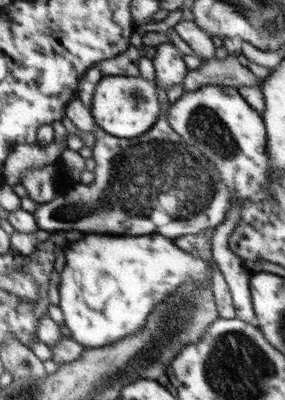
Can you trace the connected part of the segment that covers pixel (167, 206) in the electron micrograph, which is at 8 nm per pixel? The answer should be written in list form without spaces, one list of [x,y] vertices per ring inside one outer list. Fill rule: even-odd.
[[[158,119],[158,121],[147,131],[141,134],[141,136],[135,137],[134,139],[129,138],[117,138],[111,134],[107,134],[101,126],[95,123],[95,146],[92,149],[92,157],[96,162],[95,166],[95,179],[92,185],[82,185],[81,182],[76,182],[74,185],[65,191],[65,194],[57,196],[52,202],[45,204],[38,204],[37,209],[34,210],[33,216],[35,218],[35,223],[40,230],[44,230],[50,233],[57,231],[73,231],[78,230],[83,234],[87,233],[98,233],[98,234],[110,234],[110,235],[151,235],[151,234],[161,234],[172,240],[177,237],[183,236],[198,236],[204,233],[209,228],[216,228],[220,225],[223,220],[225,220],[228,210],[232,208],[232,197],[230,196],[230,191],[227,189],[225,183],[223,183],[223,178],[219,175],[219,171],[215,168],[215,165],[205,155],[201,154],[201,151],[197,149],[187,141],[184,141],[181,136],[179,136],[171,125],[169,125],[167,119]],[[124,221],[129,221],[131,223],[130,228],[125,228],[123,226]]]

